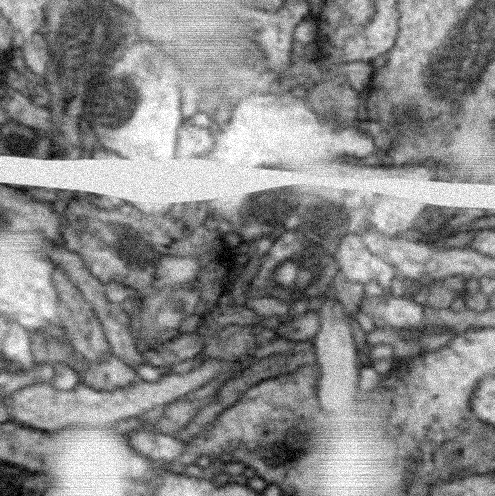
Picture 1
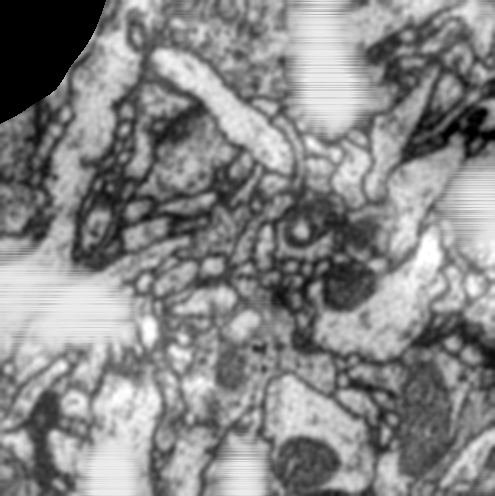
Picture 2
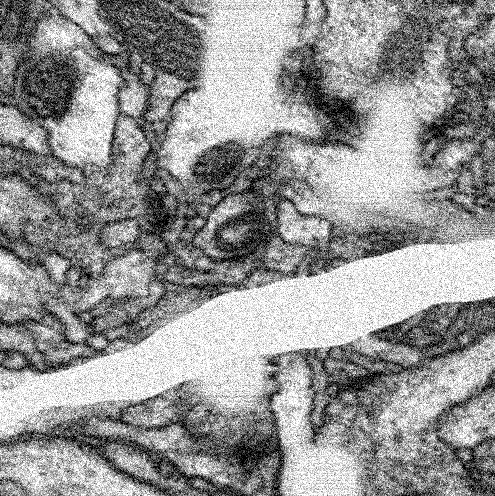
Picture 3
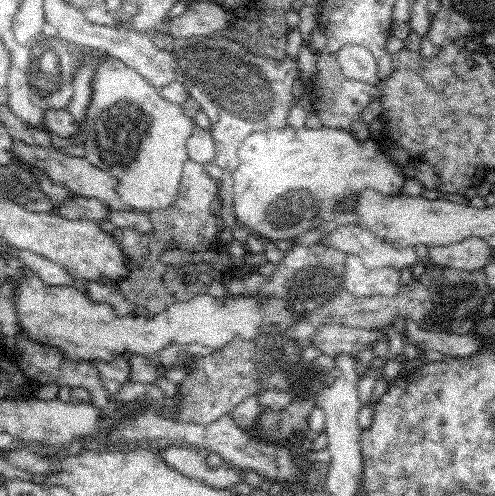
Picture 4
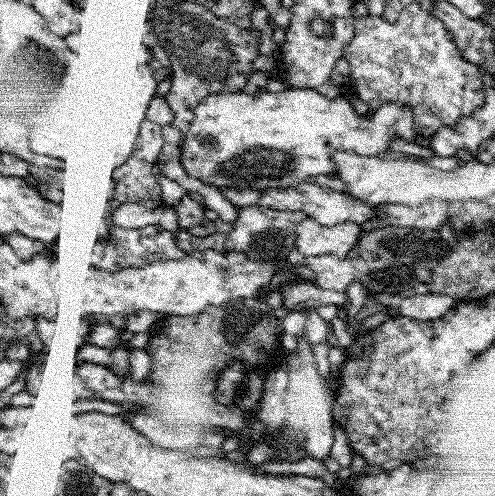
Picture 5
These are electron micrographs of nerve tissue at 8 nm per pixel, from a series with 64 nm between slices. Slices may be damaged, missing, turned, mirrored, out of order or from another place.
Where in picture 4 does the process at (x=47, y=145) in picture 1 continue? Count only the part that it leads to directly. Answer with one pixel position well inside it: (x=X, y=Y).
(x=12, y=183)

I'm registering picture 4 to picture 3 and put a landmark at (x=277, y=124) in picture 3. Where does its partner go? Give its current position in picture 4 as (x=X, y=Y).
(x=345, y=178)

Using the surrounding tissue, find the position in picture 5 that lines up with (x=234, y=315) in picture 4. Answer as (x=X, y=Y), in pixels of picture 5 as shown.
(x=202, y=278)

